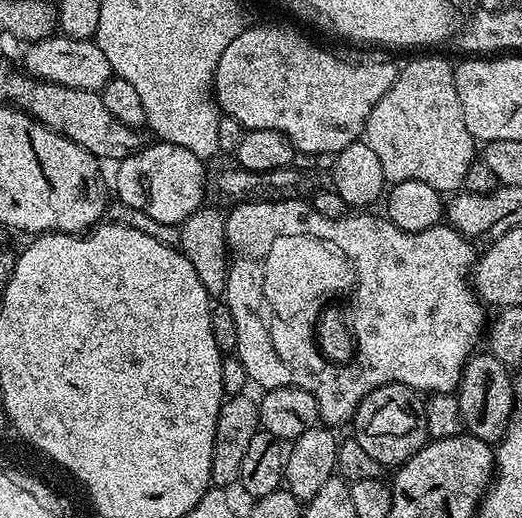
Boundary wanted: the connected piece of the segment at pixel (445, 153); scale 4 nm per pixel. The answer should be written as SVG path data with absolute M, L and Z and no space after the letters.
M440 56L412 60L397 71L394 86L370 110L362 136L370 150L378 154L385 181L426 182L442 194L455 193L463 185L466 170L470 170L478 152L477 141L466 130L453 65Z

